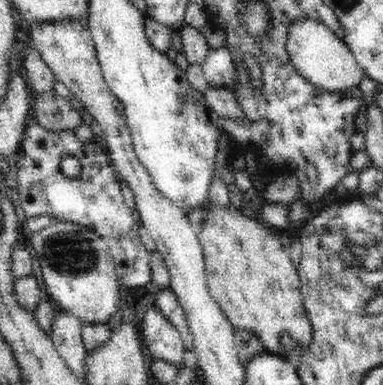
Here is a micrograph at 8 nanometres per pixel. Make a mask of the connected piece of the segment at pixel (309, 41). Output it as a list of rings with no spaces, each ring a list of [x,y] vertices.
[[[305,18],[293,21],[288,31],[286,50],[299,75],[325,91],[354,93],[365,76],[365,71],[357,63],[353,52],[337,33],[317,20]]]

